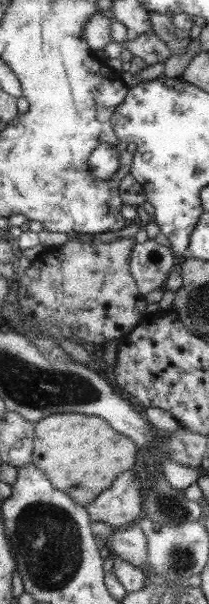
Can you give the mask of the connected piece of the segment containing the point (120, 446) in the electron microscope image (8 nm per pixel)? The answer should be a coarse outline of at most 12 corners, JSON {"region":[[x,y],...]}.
{"region":[[96,416],[35,422],[30,462],[82,507],[136,448]]}

